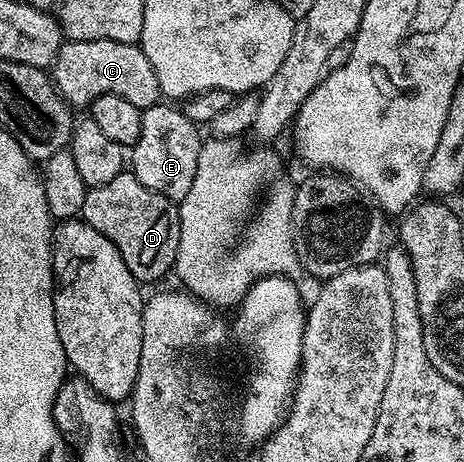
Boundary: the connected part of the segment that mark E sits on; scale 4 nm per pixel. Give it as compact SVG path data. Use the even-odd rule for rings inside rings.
M161 102L143 109L142 130L130 148L130 171L150 190L168 200L179 202L194 186L194 170L198 170L198 154L202 147L201 129L179 107Z

